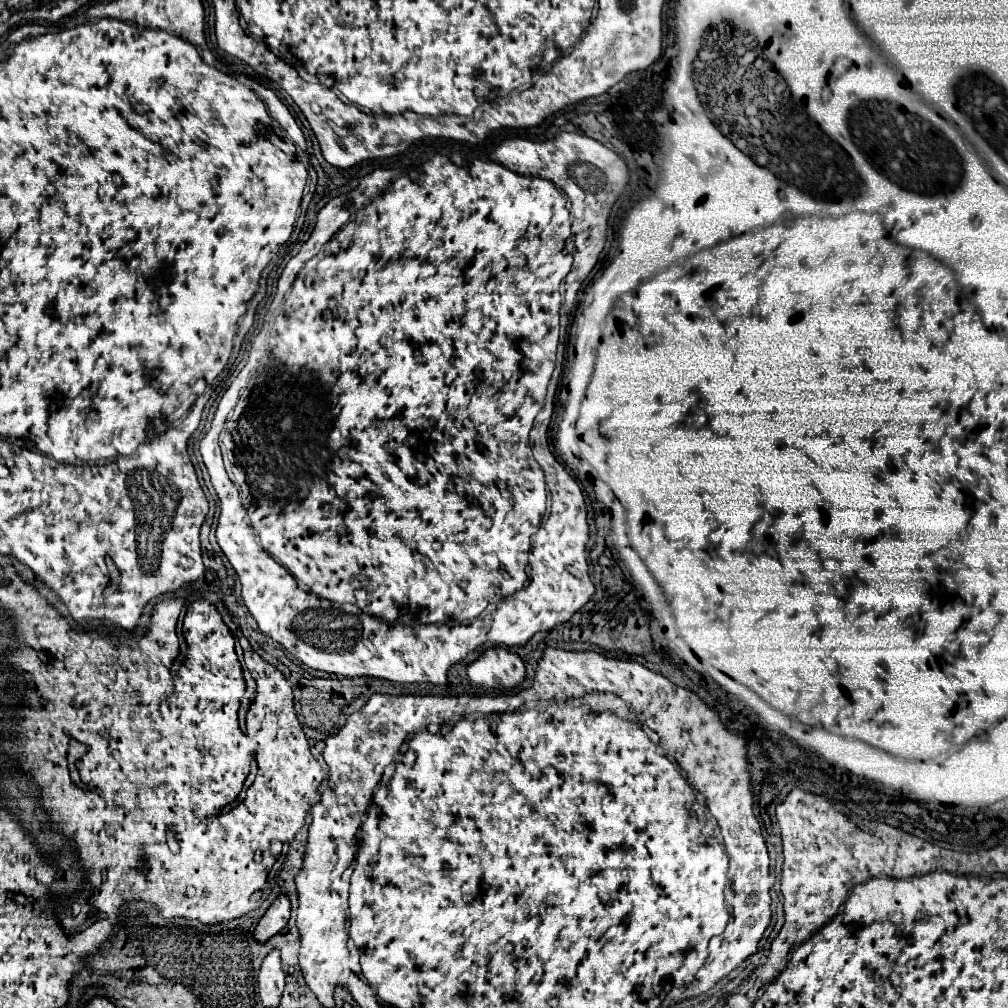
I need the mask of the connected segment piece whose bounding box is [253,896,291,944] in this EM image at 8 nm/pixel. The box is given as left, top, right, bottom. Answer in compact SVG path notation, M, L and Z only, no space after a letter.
M279 896L271 904L271 908L265 912L265 916L259 920L259 924L257 924L255 932L253 932L255 940L263 944L269 938L273 938L275 934L279 934L289 922L289 910L291 910L291 906L289 906L287 896Z

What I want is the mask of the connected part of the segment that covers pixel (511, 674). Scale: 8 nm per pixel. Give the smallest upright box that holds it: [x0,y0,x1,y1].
[467,646,525,688]

